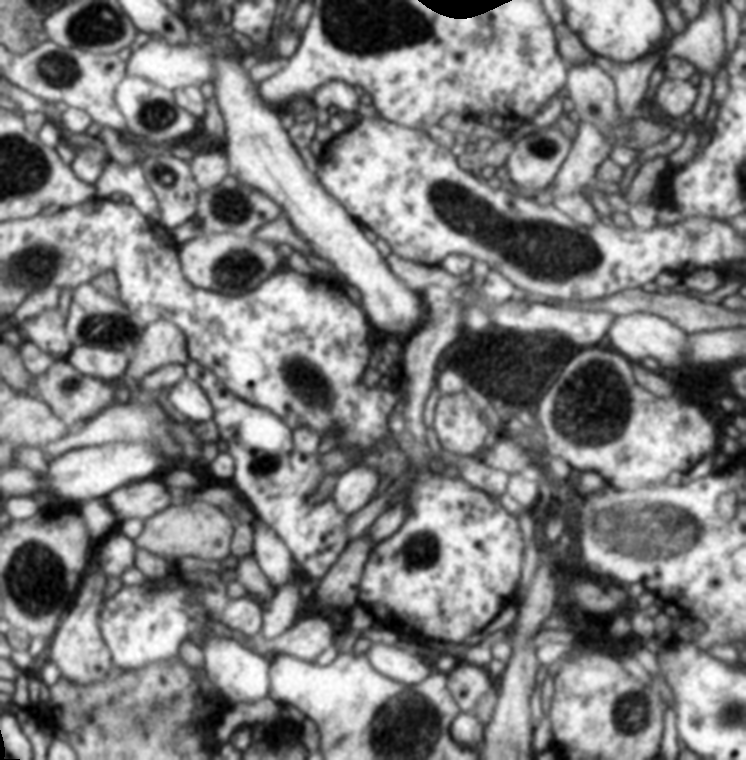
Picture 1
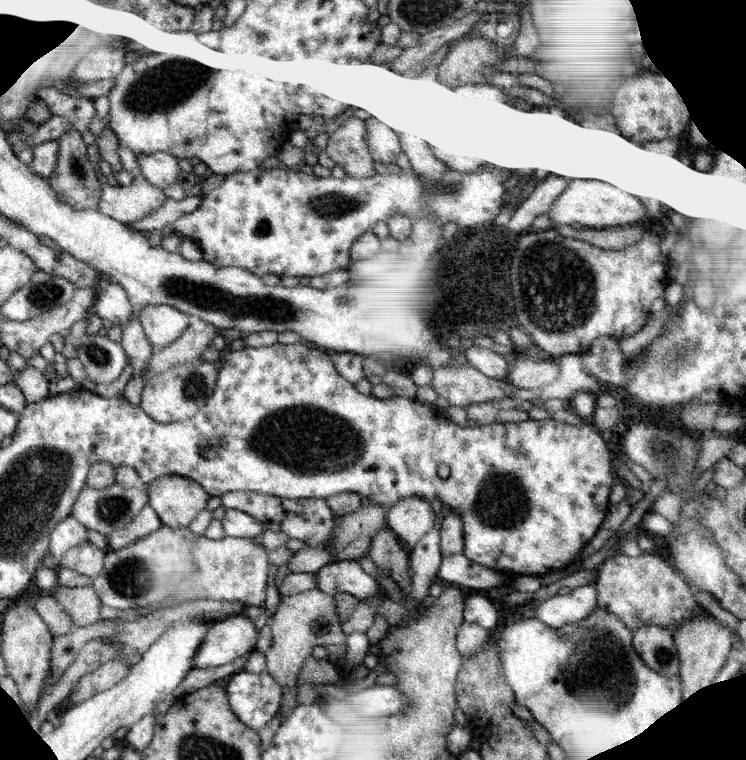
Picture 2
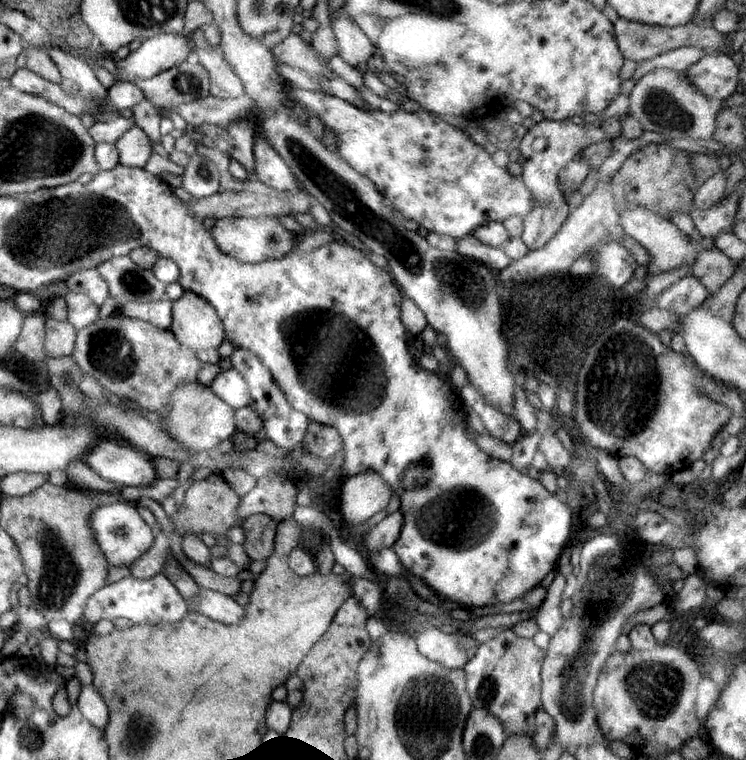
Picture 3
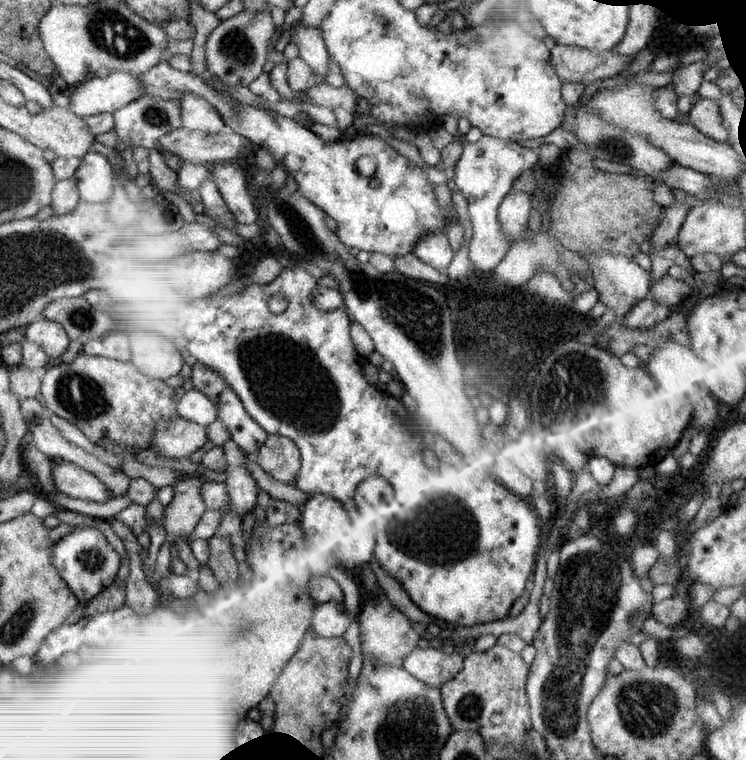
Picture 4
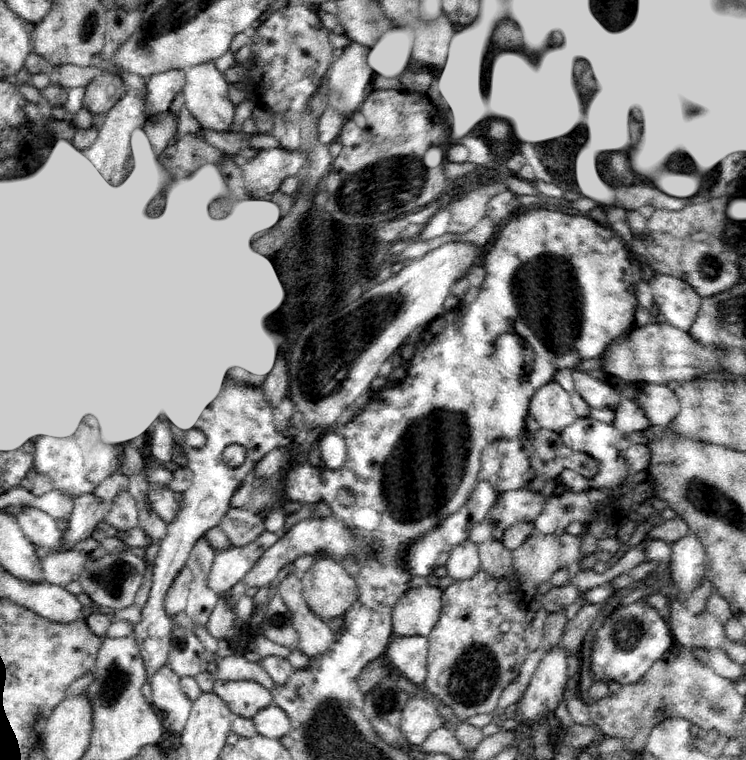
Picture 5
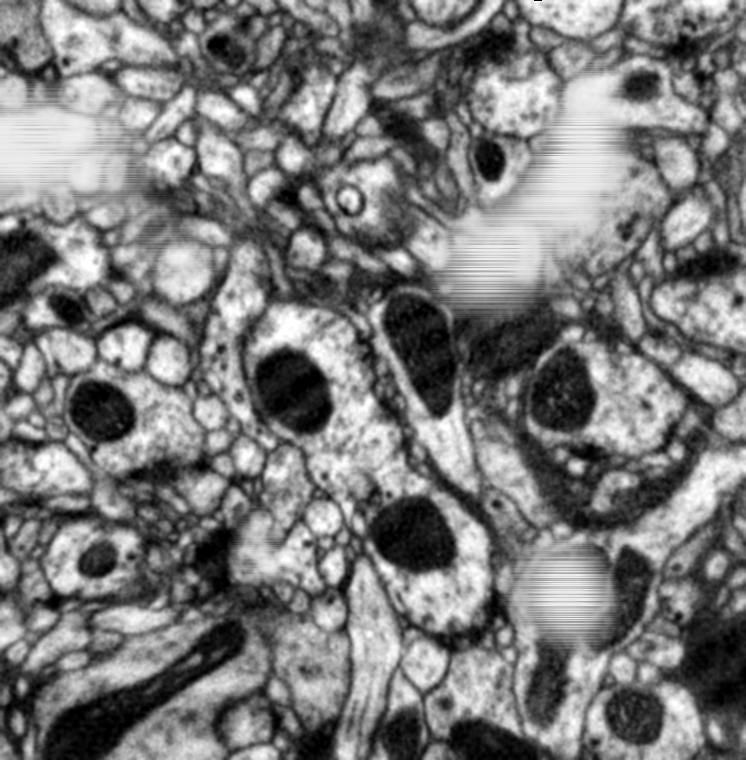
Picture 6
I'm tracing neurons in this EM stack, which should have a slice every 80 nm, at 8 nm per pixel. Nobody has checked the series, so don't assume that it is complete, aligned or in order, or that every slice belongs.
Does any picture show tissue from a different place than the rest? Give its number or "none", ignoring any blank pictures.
none

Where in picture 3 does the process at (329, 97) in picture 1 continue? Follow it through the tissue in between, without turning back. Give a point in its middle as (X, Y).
(355, 47)

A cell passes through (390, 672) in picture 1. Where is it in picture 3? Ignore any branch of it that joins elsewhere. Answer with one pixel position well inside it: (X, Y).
(454, 650)

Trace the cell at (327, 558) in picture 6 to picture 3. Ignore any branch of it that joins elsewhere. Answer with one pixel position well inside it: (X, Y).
(383, 536)

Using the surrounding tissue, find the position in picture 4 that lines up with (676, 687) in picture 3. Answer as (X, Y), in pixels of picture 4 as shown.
(670, 705)

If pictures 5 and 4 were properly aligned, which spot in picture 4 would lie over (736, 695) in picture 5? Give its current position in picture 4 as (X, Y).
(14, 658)

